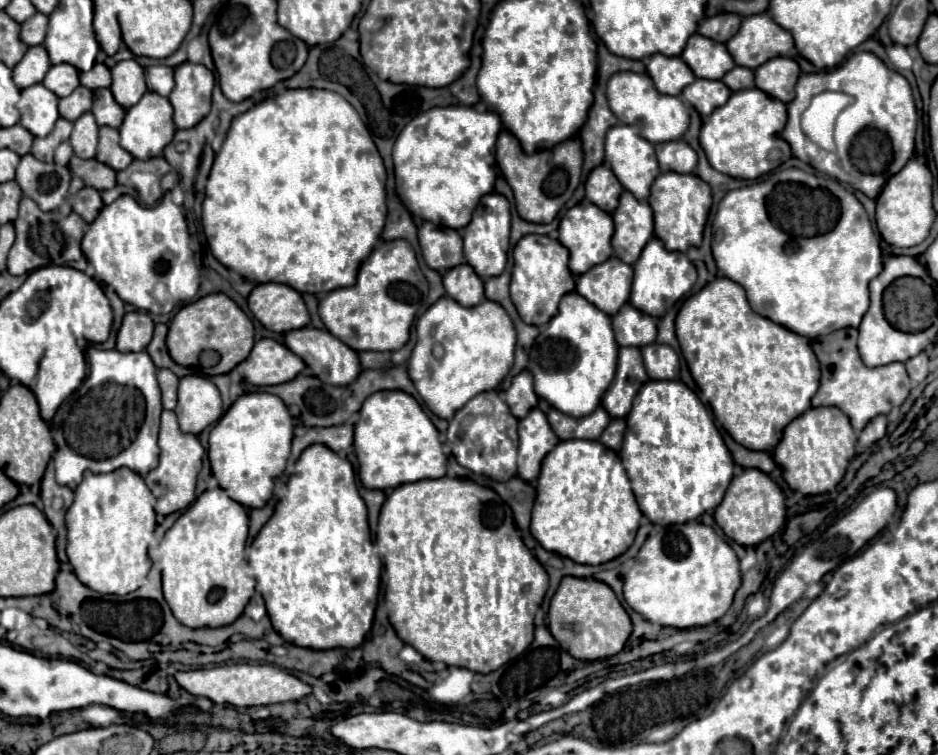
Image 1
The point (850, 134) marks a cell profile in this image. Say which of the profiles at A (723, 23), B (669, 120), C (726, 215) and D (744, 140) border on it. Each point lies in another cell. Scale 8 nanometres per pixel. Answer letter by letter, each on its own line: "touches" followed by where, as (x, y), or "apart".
A: apart
B: apart
C: touches (823, 173)
D: touches (783, 129)

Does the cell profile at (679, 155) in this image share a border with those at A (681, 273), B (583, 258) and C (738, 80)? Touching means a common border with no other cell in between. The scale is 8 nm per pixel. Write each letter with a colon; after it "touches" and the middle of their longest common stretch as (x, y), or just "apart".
A: apart
B: apart
C: apart

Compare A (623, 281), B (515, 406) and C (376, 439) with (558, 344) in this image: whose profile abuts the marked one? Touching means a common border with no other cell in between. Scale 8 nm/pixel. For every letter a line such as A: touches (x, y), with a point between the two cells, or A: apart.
A: touches (593, 304)
B: touches (533, 382)
C: apart

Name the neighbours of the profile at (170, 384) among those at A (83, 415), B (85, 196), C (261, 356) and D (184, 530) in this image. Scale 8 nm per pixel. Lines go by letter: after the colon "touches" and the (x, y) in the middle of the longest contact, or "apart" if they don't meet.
A: touches (159, 389)
B: apart
C: apart
D: apart

